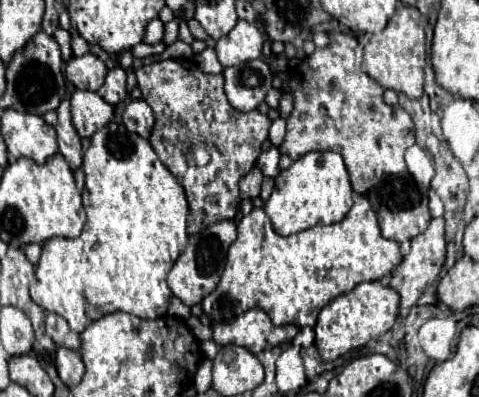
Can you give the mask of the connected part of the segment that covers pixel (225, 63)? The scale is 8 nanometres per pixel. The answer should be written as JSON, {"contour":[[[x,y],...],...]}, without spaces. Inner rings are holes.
{"contour":[[[240,19],[238,25],[228,35],[218,39],[214,49],[216,49],[218,61],[226,69],[250,59],[258,59],[262,55],[262,43],[264,43],[264,37],[256,29],[256,25]]]}

